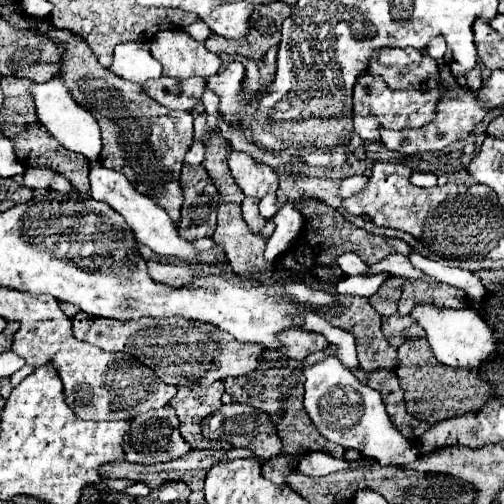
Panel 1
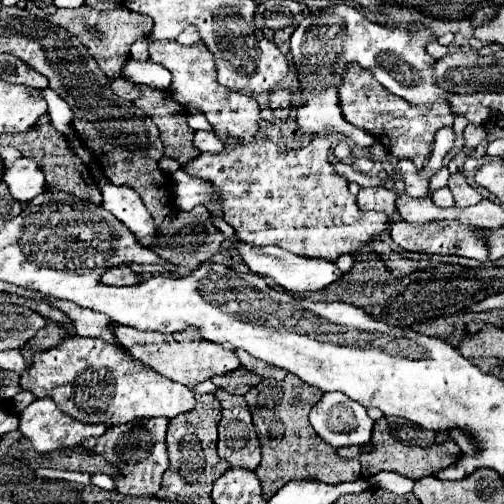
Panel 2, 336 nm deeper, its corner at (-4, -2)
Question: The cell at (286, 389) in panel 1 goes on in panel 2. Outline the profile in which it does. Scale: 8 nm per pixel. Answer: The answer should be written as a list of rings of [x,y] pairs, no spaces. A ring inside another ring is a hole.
[[[288,374],[284,380],[266,378],[244,396],[252,412],[258,440],[262,444],[262,462],[254,474],[262,484],[262,496],[266,500],[270,500],[276,490],[292,480],[318,478],[320,482],[340,484],[360,478],[360,460],[338,456],[338,452],[326,444],[308,422],[310,406],[316,404],[320,396],[320,390],[308,386],[294,374]]]

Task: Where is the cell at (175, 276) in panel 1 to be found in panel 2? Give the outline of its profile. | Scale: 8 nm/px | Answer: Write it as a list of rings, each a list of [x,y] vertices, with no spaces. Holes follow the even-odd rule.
[[[120,266],[120,268],[110,268],[108,272],[104,272],[104,276],[100,276],[100,280],[102,280],[102,284],[108,284],[108,286],[134,286],[142,278],[138,274],[134,274],[128,266]]]

